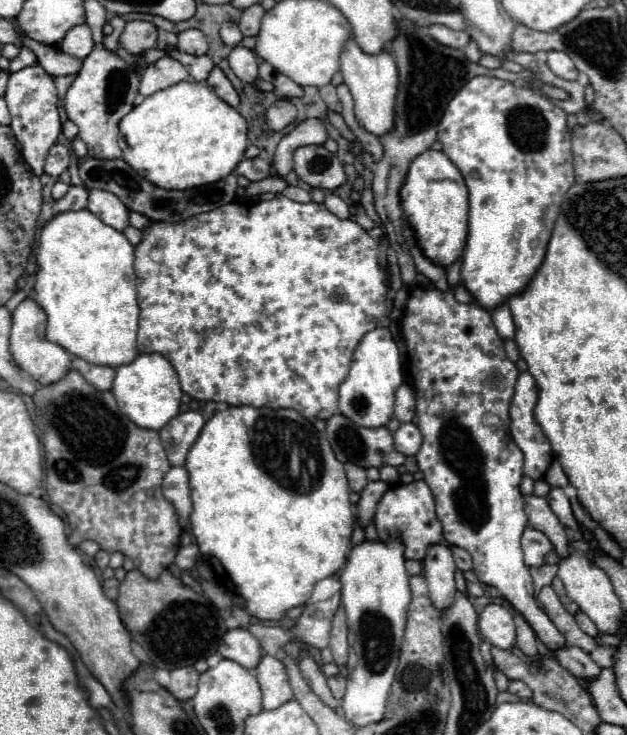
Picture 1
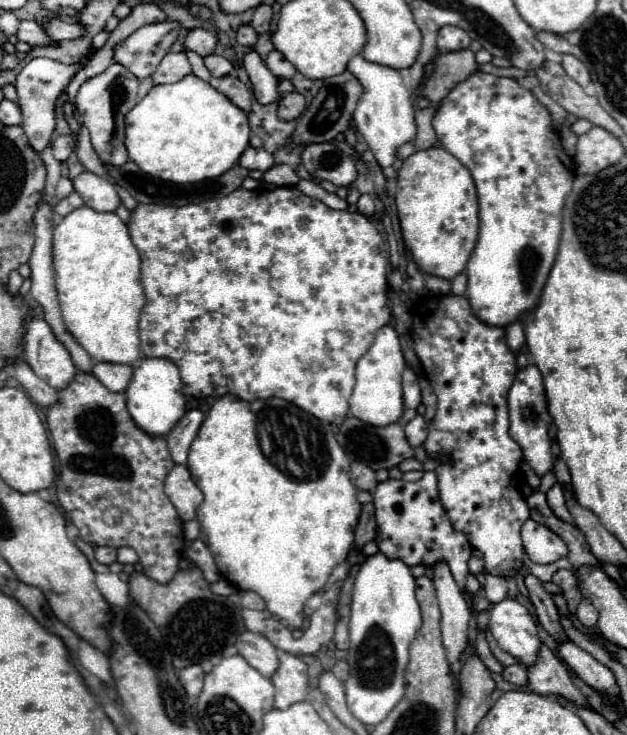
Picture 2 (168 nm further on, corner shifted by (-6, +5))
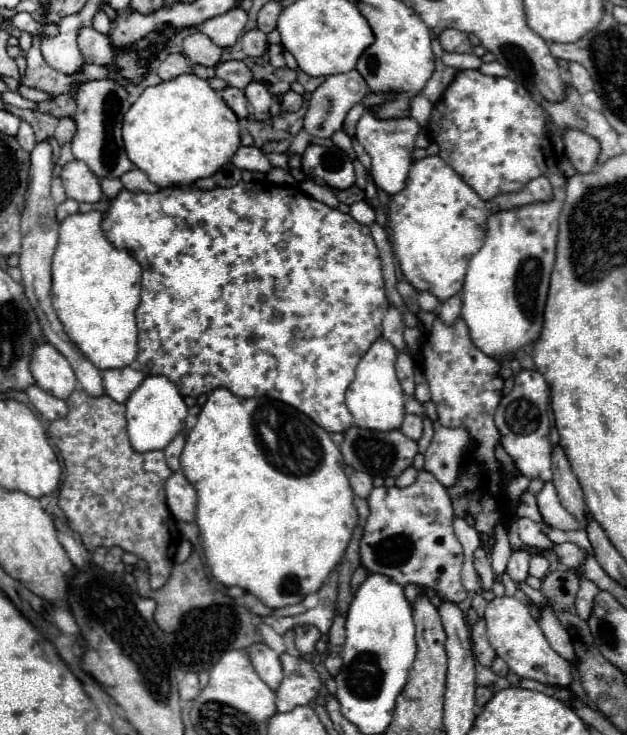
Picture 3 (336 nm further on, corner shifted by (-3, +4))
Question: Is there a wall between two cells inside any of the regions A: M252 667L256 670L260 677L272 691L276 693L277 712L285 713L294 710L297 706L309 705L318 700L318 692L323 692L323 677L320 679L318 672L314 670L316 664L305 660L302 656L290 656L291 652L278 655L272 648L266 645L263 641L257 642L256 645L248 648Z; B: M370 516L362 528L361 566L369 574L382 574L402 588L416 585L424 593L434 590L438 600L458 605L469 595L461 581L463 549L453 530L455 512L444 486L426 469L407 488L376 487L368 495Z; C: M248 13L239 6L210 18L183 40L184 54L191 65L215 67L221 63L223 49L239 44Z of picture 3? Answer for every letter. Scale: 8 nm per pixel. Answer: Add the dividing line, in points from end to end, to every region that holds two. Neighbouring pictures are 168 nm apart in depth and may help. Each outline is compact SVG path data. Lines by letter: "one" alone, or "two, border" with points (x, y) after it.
A: two, border (280, 655), (279, 660), (283, 677), (275, 691)
B: one
C: two, border (195, 30), (205, 33), (222, 49)

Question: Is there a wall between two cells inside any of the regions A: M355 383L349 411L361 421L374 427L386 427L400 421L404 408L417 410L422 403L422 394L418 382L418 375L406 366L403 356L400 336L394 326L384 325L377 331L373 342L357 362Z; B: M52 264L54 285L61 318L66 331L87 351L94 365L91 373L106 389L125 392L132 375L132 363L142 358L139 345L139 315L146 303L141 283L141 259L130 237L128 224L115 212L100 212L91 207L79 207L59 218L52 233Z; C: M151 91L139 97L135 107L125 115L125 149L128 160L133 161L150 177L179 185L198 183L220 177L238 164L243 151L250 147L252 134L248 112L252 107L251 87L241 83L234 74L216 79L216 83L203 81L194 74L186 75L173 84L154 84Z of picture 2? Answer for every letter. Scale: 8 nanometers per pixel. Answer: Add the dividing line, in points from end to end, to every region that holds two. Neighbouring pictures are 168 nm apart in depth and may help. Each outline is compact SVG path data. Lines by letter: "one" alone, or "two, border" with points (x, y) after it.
A: two, border (406, 366), (401, 375), (401, 393), (404, 407)
B: two, border (94, 362), (121, 362), (130, 366)
C: two, border (215, 84), (219, 91), (247, 112)

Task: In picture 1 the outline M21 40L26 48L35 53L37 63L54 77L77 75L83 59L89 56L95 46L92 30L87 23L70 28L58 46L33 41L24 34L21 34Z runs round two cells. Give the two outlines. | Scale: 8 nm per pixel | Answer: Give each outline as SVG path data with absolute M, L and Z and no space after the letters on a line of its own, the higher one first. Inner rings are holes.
M87 23L70 28L58 45L66 54L71 54L71 56L77 56L77 58L82 59L89 56L94 46L92 30Z
M21 34L21 40L26 48L30 48L35 53L37 63L51 76L77 75L81 70L82 58L66 54L58 46L49 46L33 41L32 38L26 37L24 34Z

